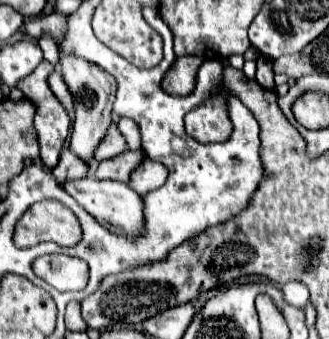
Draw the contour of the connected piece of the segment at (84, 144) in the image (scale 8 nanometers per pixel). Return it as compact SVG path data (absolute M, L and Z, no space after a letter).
M59 56L59 64L63 80L75 100L75 122L73 122L73 136L71 136L71 150L91 164L93 150L99 144L99 140L105 136L107 128L111 126L111 108L117 92L117 82L109 72L103 68L97 68L97 64L89 64L87 60L81 60L77 56Z

